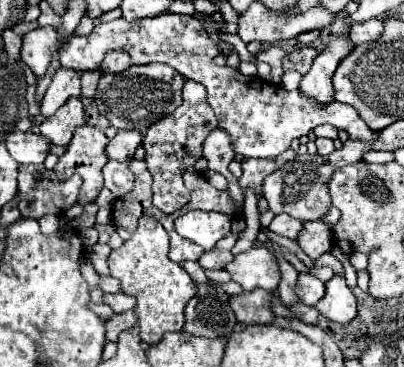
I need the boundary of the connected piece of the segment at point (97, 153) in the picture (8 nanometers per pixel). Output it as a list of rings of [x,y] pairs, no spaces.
[[[81,125],[63,157],[59,157],[59,163],[55,165],[55,173],[59,179],[67,179],[73,173],[79,173],[83,177],[81,197],[79,203],[87,205],[95,201],[99,191],[103,189],[103,165],[109,161],[109,155],[105,153],[105,147],[109,143],[109,137],[105,131],[93,125]]]

